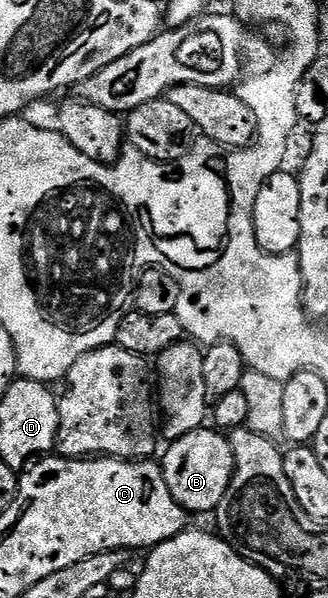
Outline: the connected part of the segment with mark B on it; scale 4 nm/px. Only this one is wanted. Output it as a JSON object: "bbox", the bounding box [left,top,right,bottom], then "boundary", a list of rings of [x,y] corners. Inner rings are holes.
{"bbox":[162,426,237,514],"boundary":[[[205,426],[171,441],[167,447],[162,467],[166,484],[170,486],[176,501],[190,514],[215,513],[237,470],[231,439],[223,431]]]}

